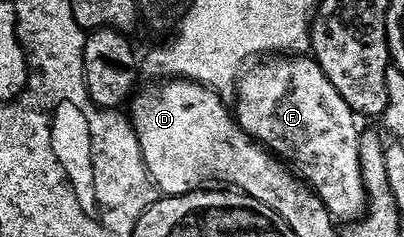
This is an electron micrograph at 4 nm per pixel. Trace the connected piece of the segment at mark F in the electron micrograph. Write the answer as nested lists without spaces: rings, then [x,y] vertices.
[[[268,55],[249,64],[234,86],[235,101],[234,116],[241,129],[307,181],[333,218],[355,219],[365,212],[366,198],[358,159],[362,129],[356,126],[357,114],[353,113],[346,99],[334,91],[334,83],[326,79],[322,67],[318,67],[311,56]]]

